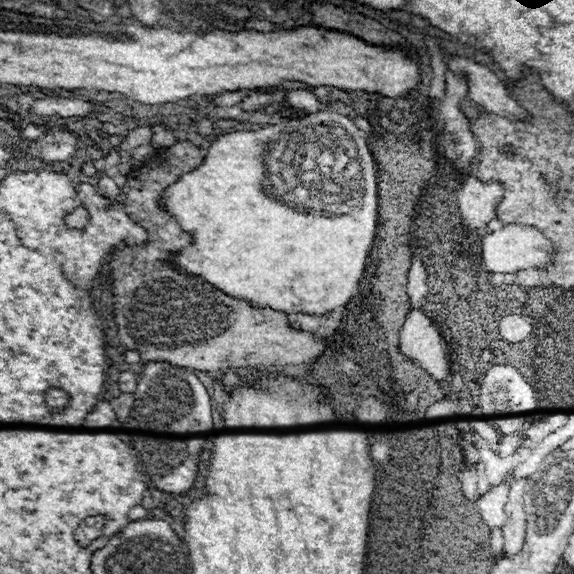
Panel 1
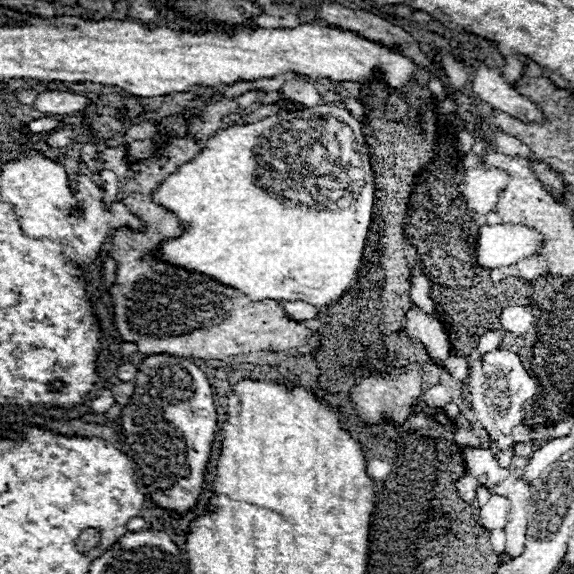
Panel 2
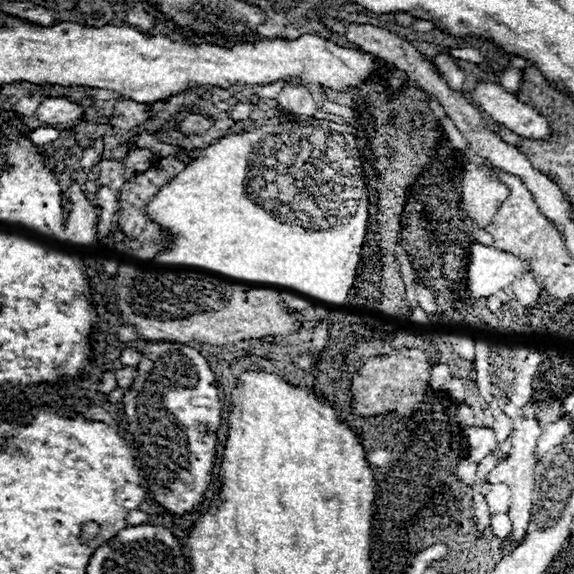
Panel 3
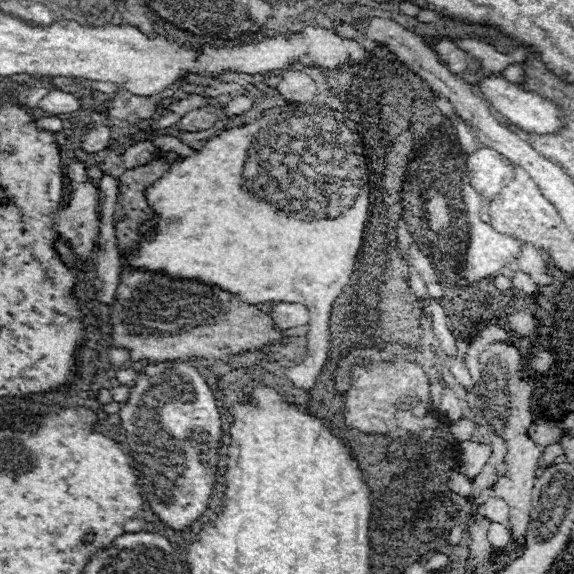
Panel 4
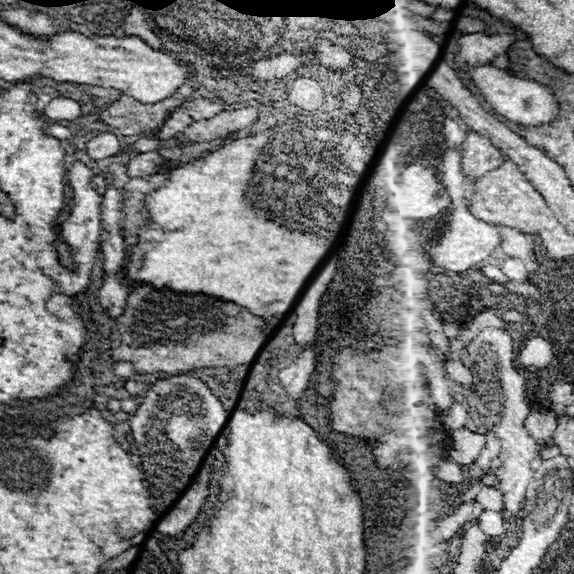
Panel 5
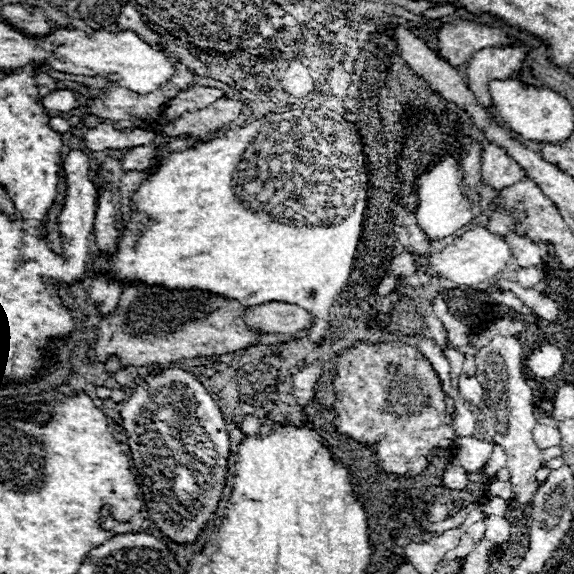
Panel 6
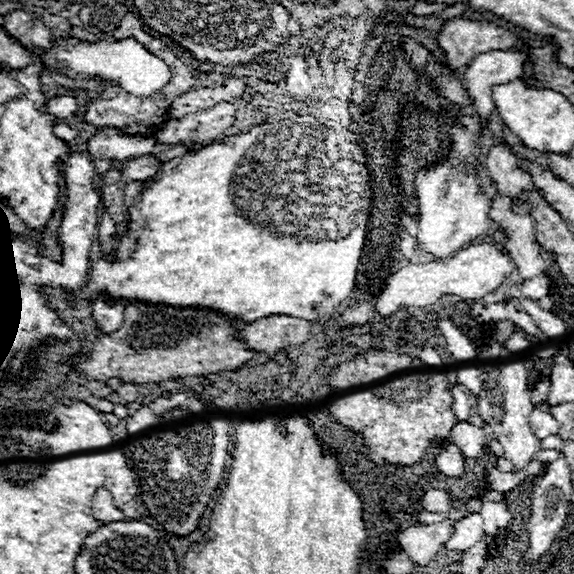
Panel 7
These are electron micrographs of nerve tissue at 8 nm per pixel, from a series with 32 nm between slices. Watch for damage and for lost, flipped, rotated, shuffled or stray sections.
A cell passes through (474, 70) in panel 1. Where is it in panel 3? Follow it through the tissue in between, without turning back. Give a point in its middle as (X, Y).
(506, 110)

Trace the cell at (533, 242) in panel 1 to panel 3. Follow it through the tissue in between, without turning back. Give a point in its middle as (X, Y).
(487, 270)

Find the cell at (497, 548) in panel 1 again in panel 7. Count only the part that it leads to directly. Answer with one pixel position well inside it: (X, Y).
(497, 516)

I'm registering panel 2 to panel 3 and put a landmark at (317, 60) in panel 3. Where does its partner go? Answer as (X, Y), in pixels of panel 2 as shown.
(319, 49)

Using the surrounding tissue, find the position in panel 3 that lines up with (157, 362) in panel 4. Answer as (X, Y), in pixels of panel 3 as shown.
(160, 346)

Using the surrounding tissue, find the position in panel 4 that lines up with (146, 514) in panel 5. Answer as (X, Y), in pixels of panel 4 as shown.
(134, 502)

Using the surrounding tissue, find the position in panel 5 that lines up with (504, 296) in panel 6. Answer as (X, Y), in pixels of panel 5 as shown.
(492, 284)

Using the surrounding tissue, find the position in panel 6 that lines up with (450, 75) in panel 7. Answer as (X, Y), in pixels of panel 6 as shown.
(449, 70)

